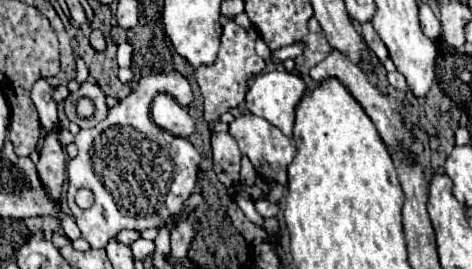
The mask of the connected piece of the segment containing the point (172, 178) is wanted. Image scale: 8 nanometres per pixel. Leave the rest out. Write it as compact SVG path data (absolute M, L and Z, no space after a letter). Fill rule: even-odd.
M174 70L174 72L168 72L168 74L150 74L150 76L140 78L138 88L132 90L132 92L122 100L120 106L110 108L106 120L102 120L102 122L100 122L98 126L94 126L94 128L80 130L80 132L76 134L76 138L74 138L74 144L78 146L78 156L72 158L72 160L68 160L68 170L66 170L66 172L68 172L68 204L70 204L70 210L72 210L74 218L76 218L78 228L80 228L80 232L82 232L82 238L88 240L88 244L90 244L92 248L104 248L106 242L108 242L112 236L116 236L120 230L138 230L138 232L142 232L142 230L146 230L146 228L156 228L156 226L160 228L160 226L168 224L172 214L180 214L180 212L182 212L184 202L188 200L188 196L192 194L192 190L194 190L194 186L196 186L196 180L198 180L198 164L200 164L200 154L198 154L198 150L192 146L190 140L184 140L184 138L180 138L180 136L172 136L172 134L168 134L166 130L162 130L160 126L156 126L154 120L152 120L152 116L150 116L150 104L152 104L154 96L160 94L160 92L170 94L180 106L188 106L188 104L192 102L192 90L190 90L190 84L188 84L188 80L186 80L180 72ZM80 188L88 188L88 190L92 190L92 194L94 194L94 204L92 204L90 208L86 208L86 210L82 210L82 208L74 202L74 196L76 196L76 192L78 192Z

